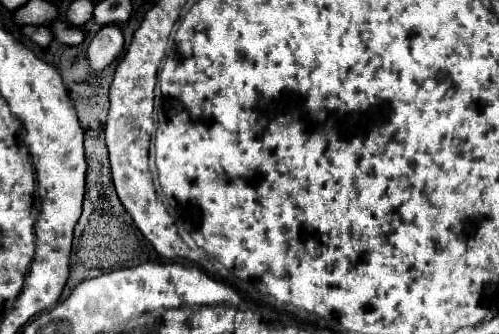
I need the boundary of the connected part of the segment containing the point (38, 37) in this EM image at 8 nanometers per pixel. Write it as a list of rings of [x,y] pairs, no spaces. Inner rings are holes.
[[[29,24],[29,26],[23,26],[21,30],[23,30],[23,34],[27,38],[31,38],[35,44],[39,44],[43,48],[49,46],[49,42],[53,40],[53,32],[47,26],[33,26],[33,24]]]

